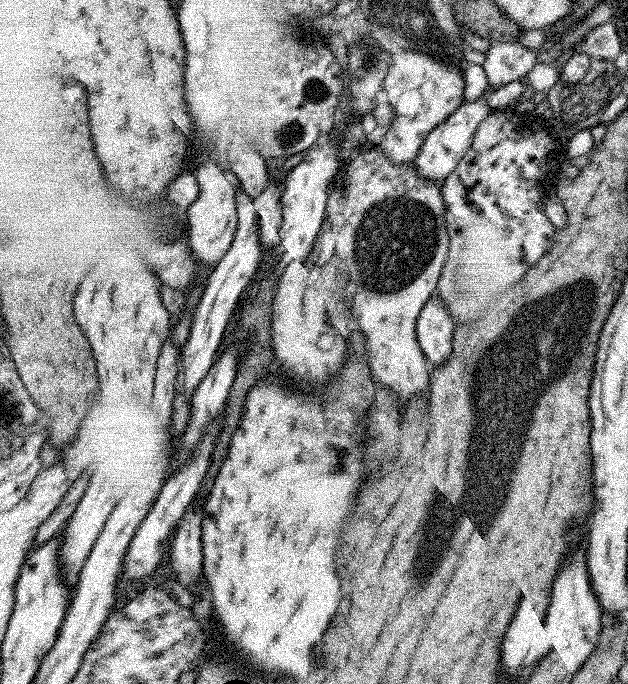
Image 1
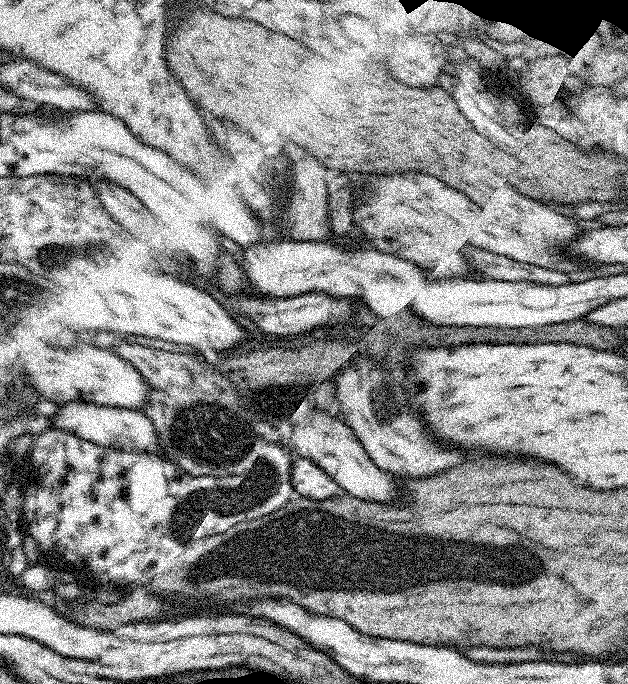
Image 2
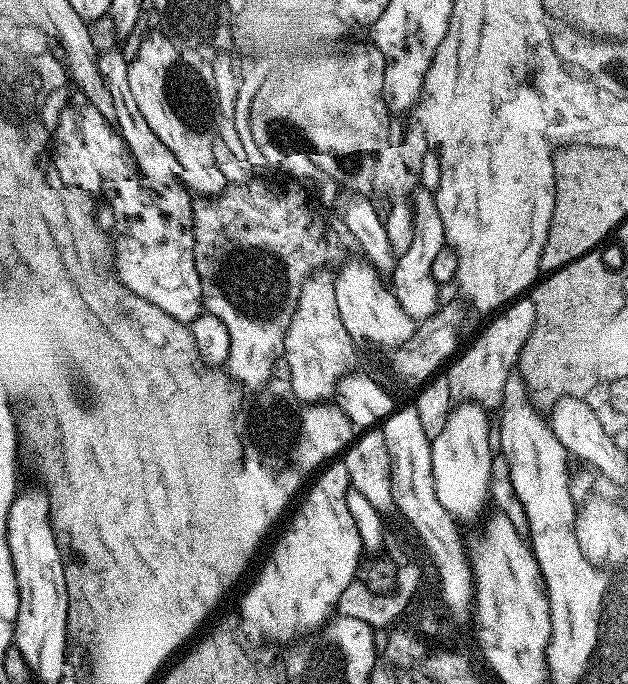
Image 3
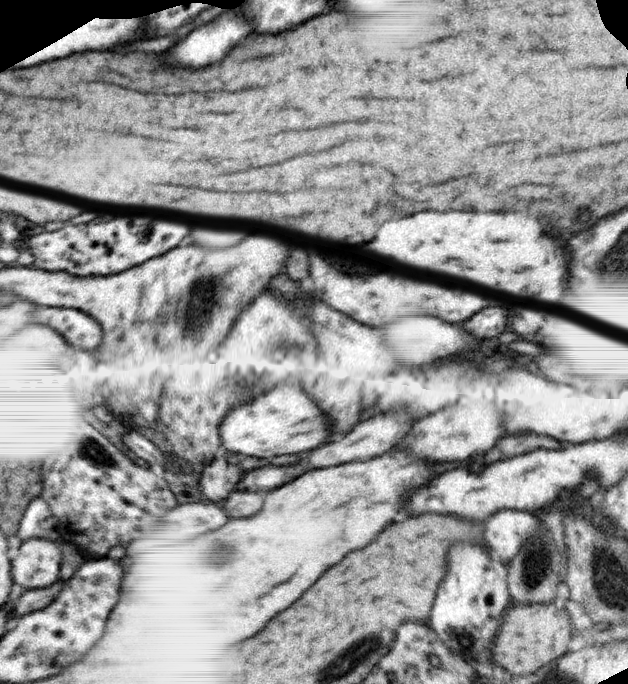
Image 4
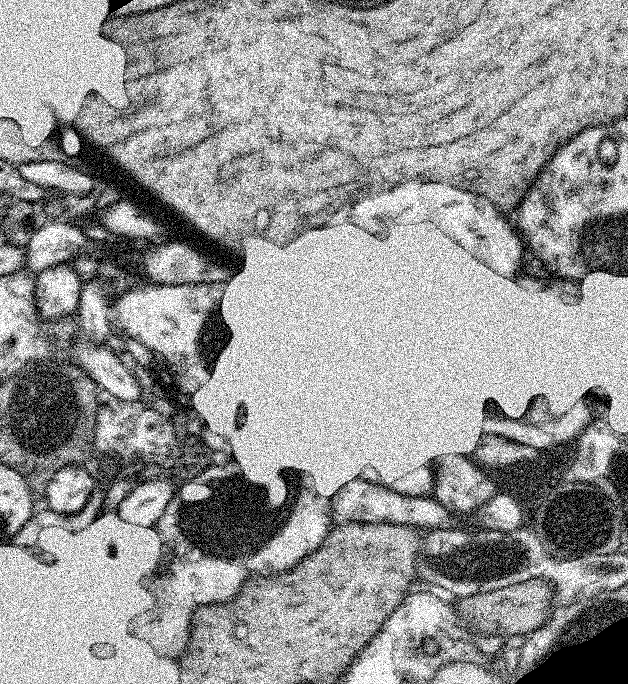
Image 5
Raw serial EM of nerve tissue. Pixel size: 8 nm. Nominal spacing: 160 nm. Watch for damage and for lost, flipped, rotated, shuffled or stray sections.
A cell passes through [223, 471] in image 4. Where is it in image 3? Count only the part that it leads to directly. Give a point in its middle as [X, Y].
[401, 228]

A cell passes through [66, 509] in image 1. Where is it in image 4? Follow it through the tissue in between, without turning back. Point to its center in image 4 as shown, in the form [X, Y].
[508, 446]

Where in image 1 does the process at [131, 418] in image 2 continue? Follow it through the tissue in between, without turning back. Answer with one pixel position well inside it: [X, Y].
[445, 144]

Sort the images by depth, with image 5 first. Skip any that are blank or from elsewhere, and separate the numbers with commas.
5, 4, 3, 1, 2

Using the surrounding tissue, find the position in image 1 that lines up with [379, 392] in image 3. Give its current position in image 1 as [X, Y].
[236, 323]

